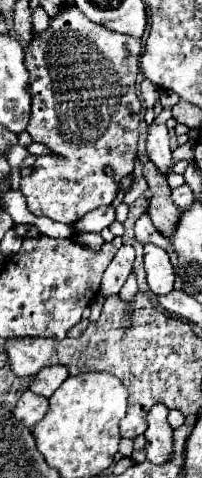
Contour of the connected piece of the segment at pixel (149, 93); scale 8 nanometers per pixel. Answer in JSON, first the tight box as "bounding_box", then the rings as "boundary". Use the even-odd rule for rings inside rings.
{"bounding_box":[140,80,160,108],"boundary":[[[144,80],[144,82],[142,82],[140,92],[142,92],[142,100],[144,100],[144,106],[146,106],[146,108],[152,108],[152,106],[158,102],[160,88],[158,88],[156,84],[152,84],[150,80]]]}

